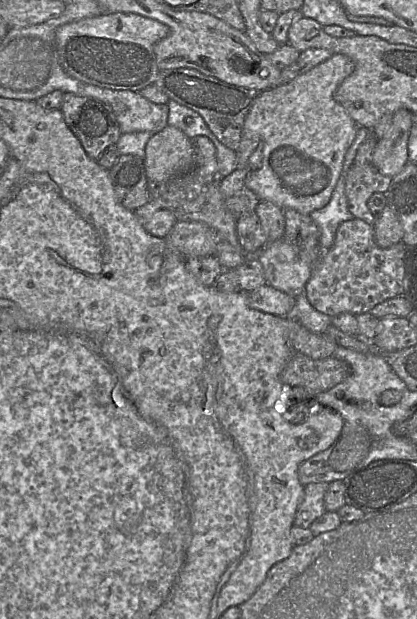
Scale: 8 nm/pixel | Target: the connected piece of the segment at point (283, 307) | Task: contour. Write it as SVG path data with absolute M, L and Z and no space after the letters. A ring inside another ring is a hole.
M264 284L247 294L248 306L252 309L275 316L287 316L293 309L296 299Z

